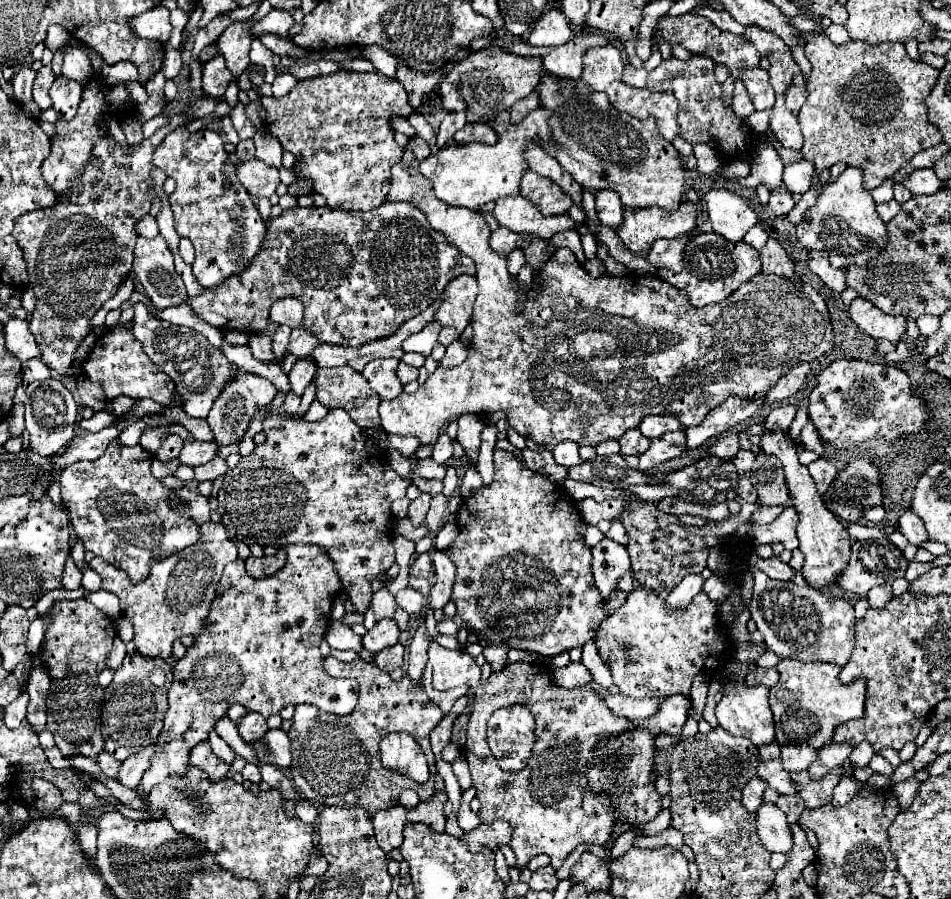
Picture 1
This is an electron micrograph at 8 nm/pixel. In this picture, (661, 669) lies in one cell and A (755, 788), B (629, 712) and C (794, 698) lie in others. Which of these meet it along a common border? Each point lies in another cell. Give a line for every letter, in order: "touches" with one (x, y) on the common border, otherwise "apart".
A: apart
B: touches (639, 699)
C: apart

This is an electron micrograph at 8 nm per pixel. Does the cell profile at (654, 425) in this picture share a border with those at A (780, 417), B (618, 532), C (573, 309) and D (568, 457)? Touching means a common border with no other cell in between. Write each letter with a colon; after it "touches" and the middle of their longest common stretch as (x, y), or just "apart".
A: apart
B: apart
C: touches (662, 415)
D: apart

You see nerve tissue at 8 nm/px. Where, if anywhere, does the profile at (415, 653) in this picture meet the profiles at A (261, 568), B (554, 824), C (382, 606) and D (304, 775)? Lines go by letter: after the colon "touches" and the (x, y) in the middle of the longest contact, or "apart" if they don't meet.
A: apart
B: touches (428, 650)
C: apart
D: touches (411, 677)

